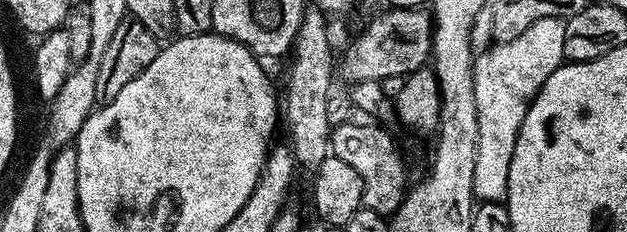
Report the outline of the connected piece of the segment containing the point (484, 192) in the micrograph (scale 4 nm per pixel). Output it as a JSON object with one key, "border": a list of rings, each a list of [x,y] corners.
{"border":[[[545,16],[545,20],[537,20],[529,28],[525,28],[525,32],[521,32],[521,36],[517,36],[513,40],[505,40],[504,42],[495,42],[487,47],[486,50],[475,54],[475,75],[473,76],[473,96],[477,100],[477,160],[473,164],[473,192],[476,199],[480,203],[484,202],[501,202],[507,201],[507,189],[509,188],[509,164],[513,164],[513,148],[517,148],[517,136],[521,132],[521,124],[525,120],[525,116],[529,112],[531,102],[538,96],[539,90],[545,84],[545,80],[549,80],[549,76],[553,76],[553,72],[557,72],[559,66],[564,65],[565,59],[565,21],[561,18],[553,16]]]}

